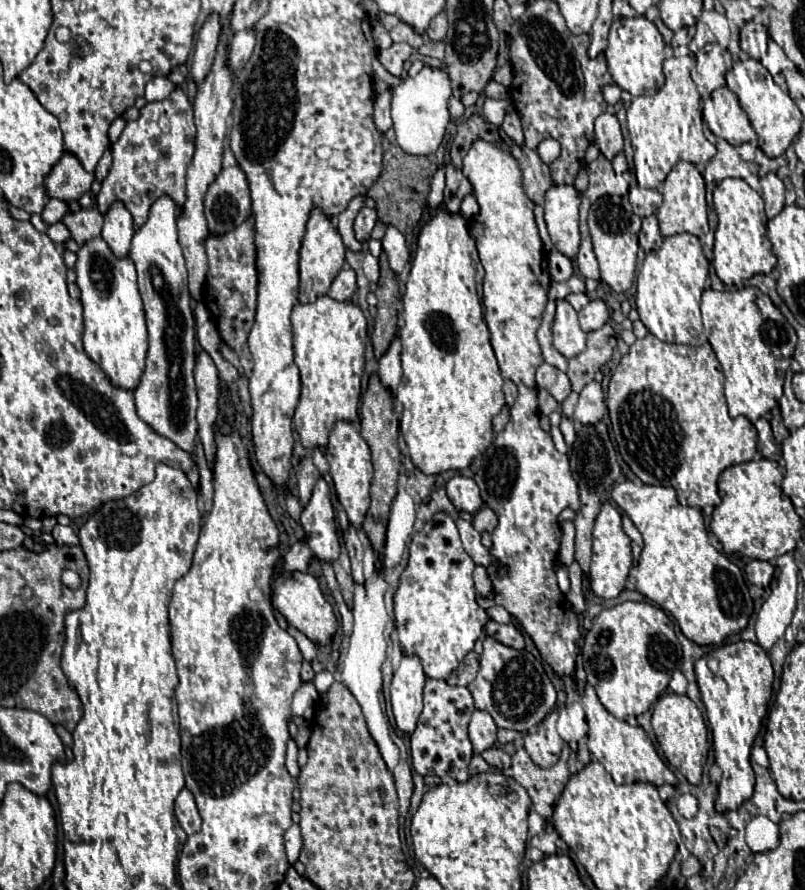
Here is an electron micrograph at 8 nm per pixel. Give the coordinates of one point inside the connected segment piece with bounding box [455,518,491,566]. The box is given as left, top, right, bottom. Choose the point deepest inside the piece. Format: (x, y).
(469, 536)

